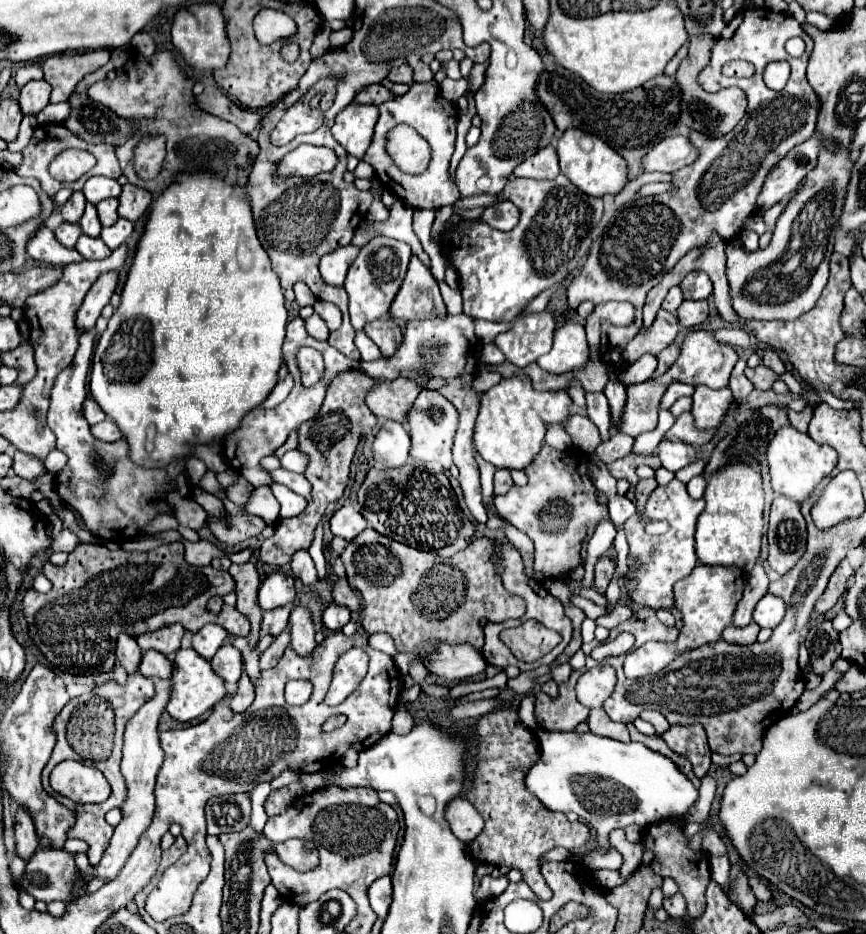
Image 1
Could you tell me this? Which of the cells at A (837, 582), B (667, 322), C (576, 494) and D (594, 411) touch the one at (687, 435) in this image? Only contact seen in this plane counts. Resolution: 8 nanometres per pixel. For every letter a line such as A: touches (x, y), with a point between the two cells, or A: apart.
A: apart
B: apart
C: apart
D: apart

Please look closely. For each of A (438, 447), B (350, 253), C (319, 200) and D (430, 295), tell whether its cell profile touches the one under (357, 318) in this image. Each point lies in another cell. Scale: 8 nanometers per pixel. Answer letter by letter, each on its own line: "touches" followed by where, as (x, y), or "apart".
A: apart
B: touches (350, 266)
C: touches (348, 310)
D: touches (400, 285)

